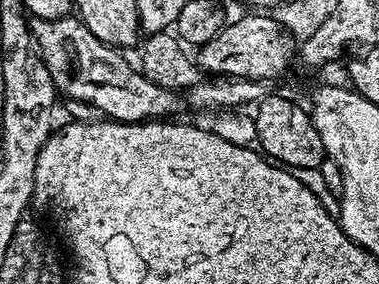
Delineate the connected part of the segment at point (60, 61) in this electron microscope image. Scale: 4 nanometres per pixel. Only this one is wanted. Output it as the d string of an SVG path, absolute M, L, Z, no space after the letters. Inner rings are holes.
M76 16L61 17L58 21L32 22L33 38L41 52L41 58L51 71L53 86L62 98L94 105L98 114L110 121L147 121L169 119L181 109L183 97L180 92L161 87L144 76L136 64L124 57L120 48L103 43L87 31Z

